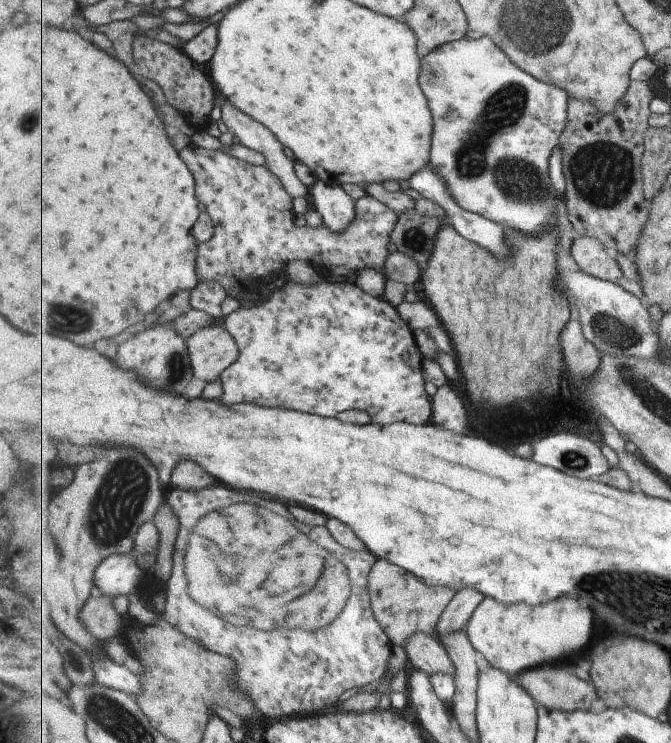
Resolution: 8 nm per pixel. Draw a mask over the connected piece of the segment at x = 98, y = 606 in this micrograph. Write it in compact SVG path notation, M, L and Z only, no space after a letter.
M100 595L98 598L89 597L83 605L79 618L99 642L112 636L118 637L121 628L121 615L111 604L112 595Z

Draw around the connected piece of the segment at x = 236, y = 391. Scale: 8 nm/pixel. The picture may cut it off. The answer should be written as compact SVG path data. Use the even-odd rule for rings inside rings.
M329 279L327 283L317 284L317 286L301 286L293 281L286 282L279 290L274 290L261 305L255 305L251 309L242 308L223 317L222 323L229 334L233 335L235 342L240 348L239 360L231 365L222 374L221 382L224 384L224 395L221 402L227 404L241 404L241 402L253 402L253 404L263 404L263 406L279 406L279 408L295 408L311 414L323 414L323 416L337 416L343 410L359 409L370 414L373 423L390 425L395 422L411 424L427 424L433 420L434 405L433 398L427 394L426 384L428 380L423 374L423 356L418 342L414 336L414 331L409 328L409 324L399 316L392 304L382 298L373 298L365 290L357 287L353 283L348 283L340 279Z

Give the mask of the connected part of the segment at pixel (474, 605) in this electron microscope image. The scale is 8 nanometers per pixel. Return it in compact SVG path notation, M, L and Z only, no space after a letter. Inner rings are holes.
M465 588L461 592L456 591L456 595L441 615L438 626L439 636L448 635L467 626L470 618L474 616L479 605L485 601L487 596L483 596L475 588Z

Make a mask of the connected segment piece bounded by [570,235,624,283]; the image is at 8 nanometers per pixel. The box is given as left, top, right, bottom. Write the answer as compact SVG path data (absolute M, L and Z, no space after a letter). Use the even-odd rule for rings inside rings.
M575 236L570 250L576 264L587 274L613 281L624 276L617 256L595 237Z

